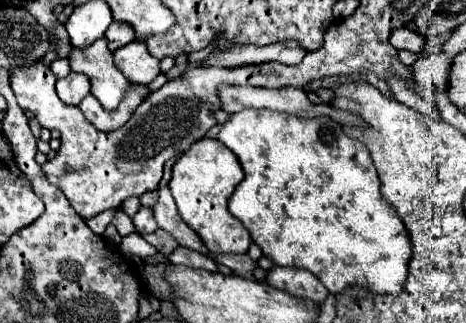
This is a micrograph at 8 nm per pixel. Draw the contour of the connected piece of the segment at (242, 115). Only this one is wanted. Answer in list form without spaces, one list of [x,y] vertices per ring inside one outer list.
[[[242,110],[222,126],[218,140],[240,160],[244,180],[230,196],[228,210],[244,224],[250,238],[276,266],[292,266],[312,272],[330,294],[358,286],[374,294],[400,294],[408,276],[410,242],[400,218],[380,198],[380,180],[368,148],[354,142],[342,130],[332,132],[322,124],[326,118],[302,120],[272,110]]]

